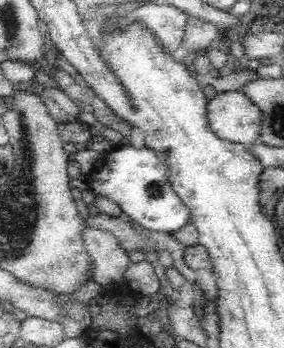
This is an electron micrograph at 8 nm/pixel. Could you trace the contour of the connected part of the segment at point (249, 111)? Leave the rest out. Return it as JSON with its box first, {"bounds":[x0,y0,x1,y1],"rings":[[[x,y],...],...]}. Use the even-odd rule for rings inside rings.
{"bounds":[207,91,261,145],"rings":[[[239,91],[218,93],[207,103],[212,132],[223,140],[254,145],[261,129],[261,112]]]}

